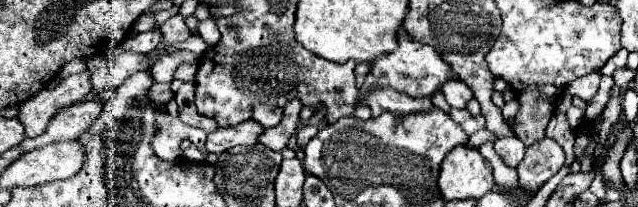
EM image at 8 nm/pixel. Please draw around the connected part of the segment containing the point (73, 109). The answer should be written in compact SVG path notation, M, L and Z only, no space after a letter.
M93 100L67 106L49 120L47 130L41 136L25 138L19 144L19 148L33 150L51 144L55 140L77 140L81 134L87 132L87 128L97 120L97 116L99 116L99 104Z

